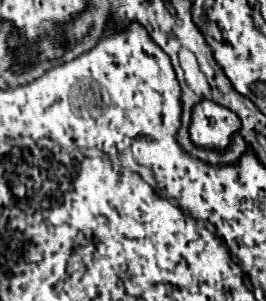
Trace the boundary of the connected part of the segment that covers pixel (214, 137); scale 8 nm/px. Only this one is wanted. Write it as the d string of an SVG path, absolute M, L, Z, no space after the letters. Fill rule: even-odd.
M201 100L193 108L191 140L201 148L227 148L231 134L239 130L239 118L211 100Z

